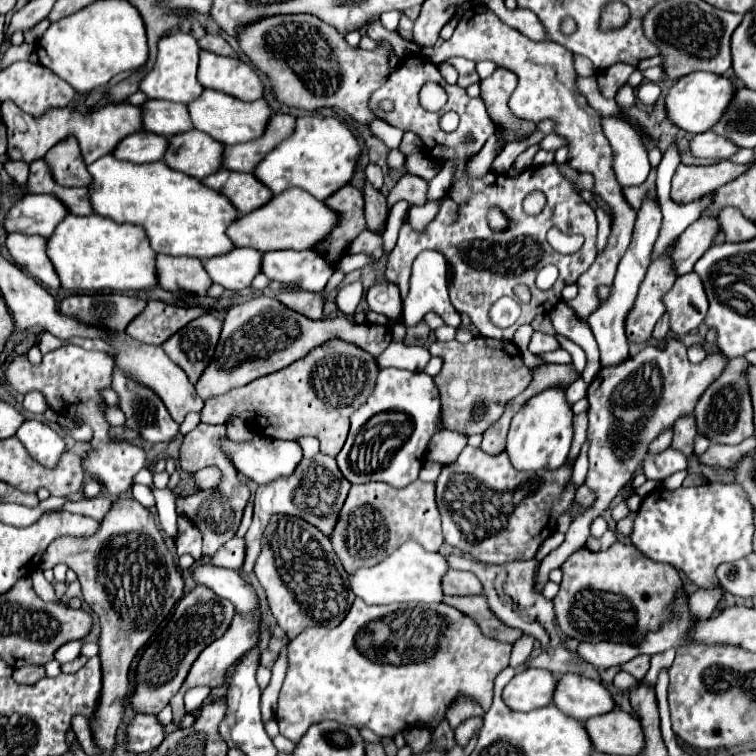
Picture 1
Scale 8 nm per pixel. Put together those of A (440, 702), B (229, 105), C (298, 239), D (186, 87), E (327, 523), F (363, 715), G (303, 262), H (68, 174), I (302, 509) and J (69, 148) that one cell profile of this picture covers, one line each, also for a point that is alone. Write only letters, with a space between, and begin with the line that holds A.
A F
B
C
D
E I
G
H J

